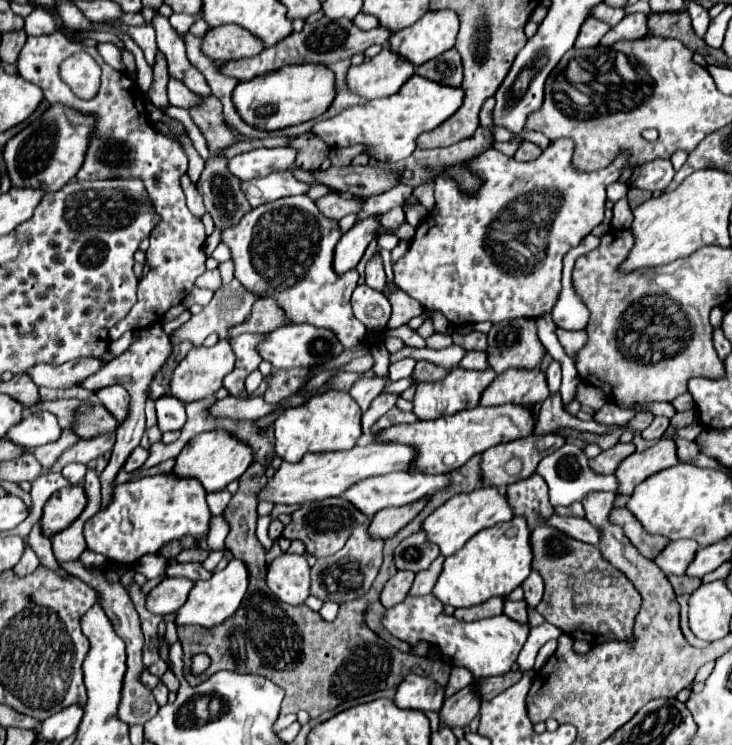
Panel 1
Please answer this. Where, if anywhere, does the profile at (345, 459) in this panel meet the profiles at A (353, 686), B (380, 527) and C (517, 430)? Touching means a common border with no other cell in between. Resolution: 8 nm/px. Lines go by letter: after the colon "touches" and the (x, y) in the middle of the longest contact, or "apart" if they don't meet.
A: touches (261, 490)
B: apart
C: touches (401, 443)

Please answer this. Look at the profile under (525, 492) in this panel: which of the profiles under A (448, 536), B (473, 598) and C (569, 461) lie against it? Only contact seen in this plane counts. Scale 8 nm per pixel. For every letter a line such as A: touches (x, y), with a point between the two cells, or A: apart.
A: touches (508, 502)
B: touches (525, 521)
C: touches (546, 488)

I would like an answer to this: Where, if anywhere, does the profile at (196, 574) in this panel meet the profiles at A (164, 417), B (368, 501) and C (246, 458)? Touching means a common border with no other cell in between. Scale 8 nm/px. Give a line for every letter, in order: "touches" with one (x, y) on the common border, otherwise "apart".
A: apart
B: apart
C: apart

